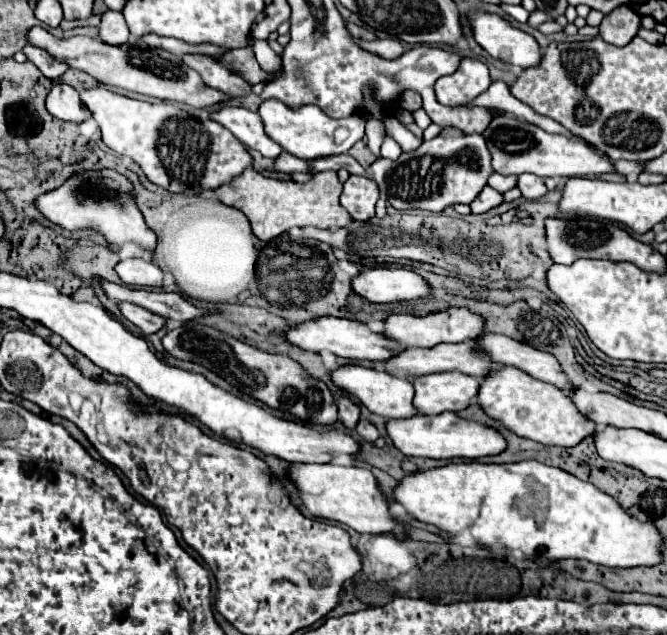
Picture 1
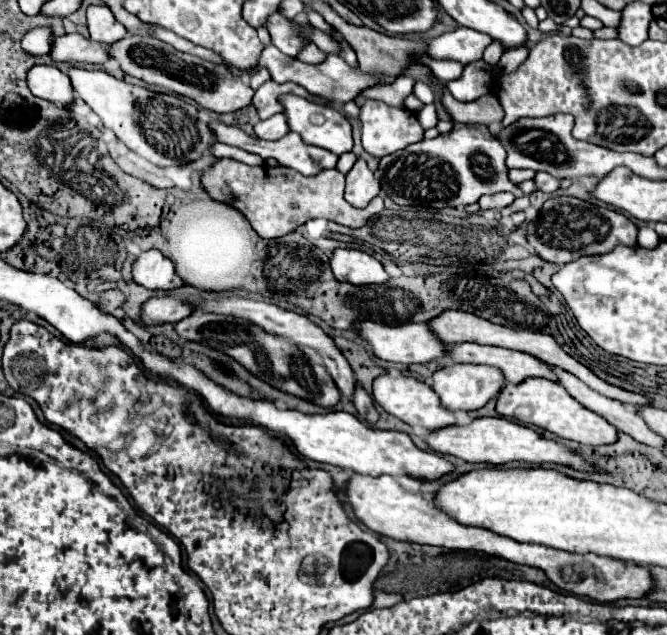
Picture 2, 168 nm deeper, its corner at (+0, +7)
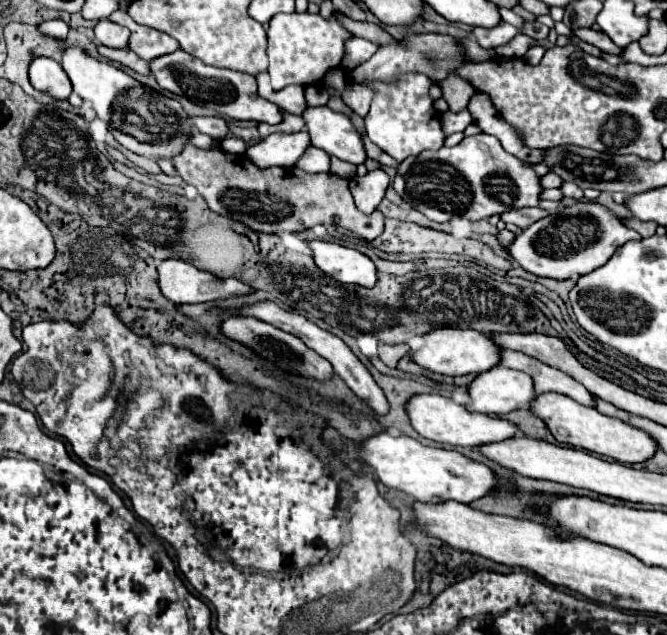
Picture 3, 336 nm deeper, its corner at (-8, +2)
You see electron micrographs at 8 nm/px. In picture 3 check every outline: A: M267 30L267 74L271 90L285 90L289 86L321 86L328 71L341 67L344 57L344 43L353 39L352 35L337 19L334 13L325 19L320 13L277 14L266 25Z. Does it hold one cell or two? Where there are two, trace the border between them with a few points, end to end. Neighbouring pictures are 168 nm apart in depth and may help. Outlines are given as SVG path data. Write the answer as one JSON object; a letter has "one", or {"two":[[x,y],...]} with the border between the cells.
{"A":"one"}

